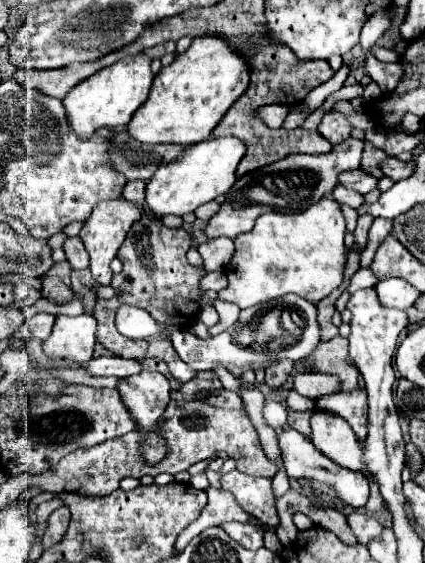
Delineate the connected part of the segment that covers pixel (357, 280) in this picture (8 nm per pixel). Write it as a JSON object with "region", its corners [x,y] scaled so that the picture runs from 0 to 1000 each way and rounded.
{"region":[[[871,474],[845,476],[845,480],[833,487],[826,496],[824,506],[816,512],[819,519],[833,520],[847,513],[878,510],[889,503],[889,494],[868,478]]]}

